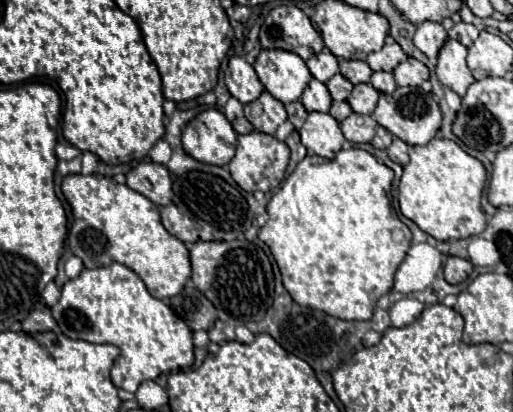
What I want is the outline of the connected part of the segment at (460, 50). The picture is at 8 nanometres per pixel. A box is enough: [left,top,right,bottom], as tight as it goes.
[436,39,474,97]

